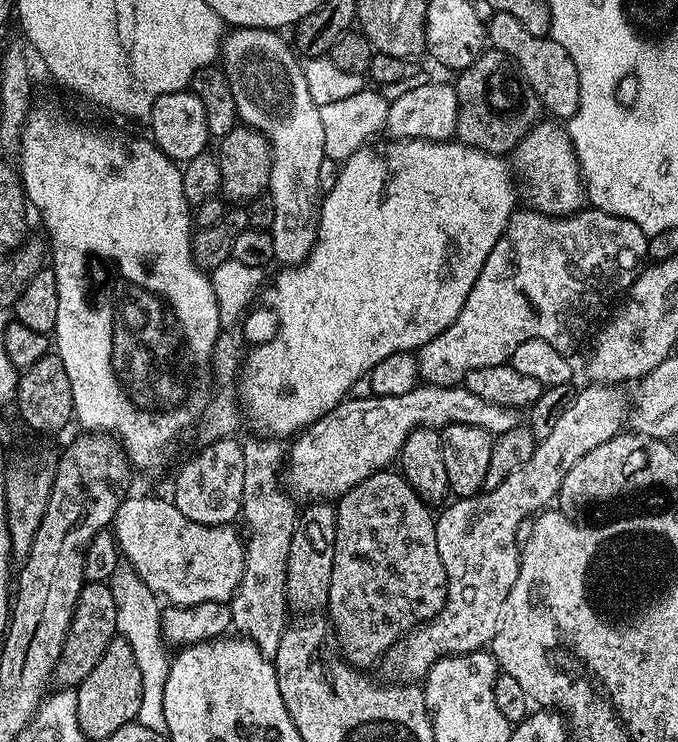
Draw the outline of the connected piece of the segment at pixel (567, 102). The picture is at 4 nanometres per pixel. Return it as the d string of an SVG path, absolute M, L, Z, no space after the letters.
M493 11L491 15L492 21L489 19L486 24L487 43L497 52L505 52L516 64L521 77L538 94L543 111L566 122L574 110L578 110L580 97L578 66L574 66L574 58L566 54L557 40L530 34L530 30L526 30L526 26L522 26L514 14Z

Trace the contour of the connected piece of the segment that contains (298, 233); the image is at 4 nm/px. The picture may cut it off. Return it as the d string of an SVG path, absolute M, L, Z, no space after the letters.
M232 28L221 43L218 60L226 78L230 78L230 91L234 94L237 117L247 127L257 128L272 147L268 192L276 211L270 229L274 257L277 261L281 260L281 265L295 266L304 263L316 244L322 203L322 193L318 186L318 166L322 166L326 157L323 150L322 120L319 118L321 105L316 104L310 96L305 65L298 59L293 45L289 41L287 44L280 36L283 35L279 31L270 28Z

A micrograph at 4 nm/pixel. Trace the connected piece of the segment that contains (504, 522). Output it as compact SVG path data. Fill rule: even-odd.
M590 382L573 395L572 404L566 406L562 418L554 426L554 430L546 438L538 441L534 454L530 454L530 462L526 462L502 486L481 490L475 496L462 496L453 499L452 505L444 513L435 517L436 537L438 538L438 554L442 554L442 562L446 566L448 579L448 597L444 608L428 621L406 633L396 645L382 657L384 672L392 682L420 682L428 675L429 670L444 656L457 656L463 652L478 652L487 649L496 636L500 625L500 615L504 613L504 603L510 594L510 586L514 586L514 578L518 578L520 569L521 545L518 543L518 522L528 520L533 514L547 509L548 504L560 495L562 478L566 478L570 466L590 454L594 446L602 446L610 438L620 435L630 416L631 395L625 392L623 385L598 384Z

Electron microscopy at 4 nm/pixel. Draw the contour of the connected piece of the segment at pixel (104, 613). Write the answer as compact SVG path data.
M85 583L84 588L78 594L76 609L70 622L70 630L66 634L66 642L62 646L60 661L56 664L54 677L57 685L66 688L76 688L98 666L98 658L106 654L106 646L117 636L115 623L117 621L116 604L111 586L105 583Z

